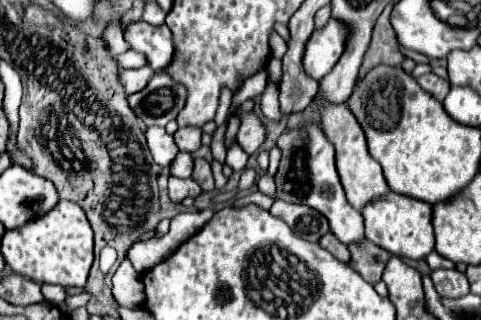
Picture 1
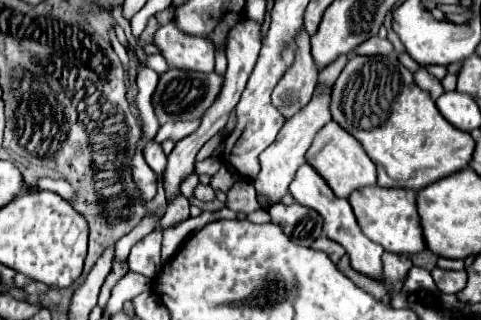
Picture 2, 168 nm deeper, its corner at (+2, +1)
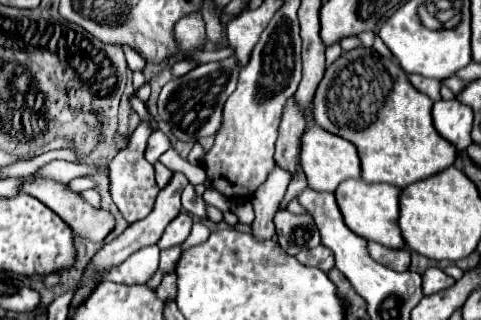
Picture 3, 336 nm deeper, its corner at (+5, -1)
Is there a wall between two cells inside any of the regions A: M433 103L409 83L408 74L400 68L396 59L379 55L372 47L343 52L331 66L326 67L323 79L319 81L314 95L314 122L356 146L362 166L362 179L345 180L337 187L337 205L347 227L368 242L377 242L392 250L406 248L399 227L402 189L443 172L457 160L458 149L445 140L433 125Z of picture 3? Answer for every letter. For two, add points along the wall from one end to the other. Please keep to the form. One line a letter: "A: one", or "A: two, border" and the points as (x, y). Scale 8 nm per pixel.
A: two, border (361, 179), (368, 182), (390, 183), (401, 189)

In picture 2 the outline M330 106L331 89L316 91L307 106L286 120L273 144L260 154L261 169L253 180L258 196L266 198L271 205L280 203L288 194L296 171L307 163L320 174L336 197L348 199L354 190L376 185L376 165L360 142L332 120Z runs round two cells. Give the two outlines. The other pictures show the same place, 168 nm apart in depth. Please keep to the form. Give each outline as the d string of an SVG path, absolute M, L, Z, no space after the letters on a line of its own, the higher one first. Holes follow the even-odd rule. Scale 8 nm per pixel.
M331 89L316 91L307 106L292 115L292 118L286 120L273 144L260 154L259 164L261 169L257 178L253 180L253 186L258 196L266 198L273 205L280 203L282 197L288 194L290 183L292 183L296 171L303 164L307 164L305 154L316 137L316 133L322 126L332 120L330 106Z
M334 120L322 126L316 133L310 148L305 154L306 163L314 167L336 197L347 198L354 190L376 185L376 165L366 154L360 142L339 126Z

